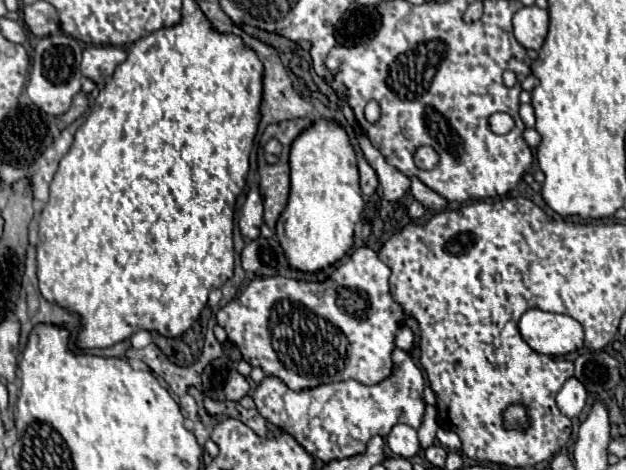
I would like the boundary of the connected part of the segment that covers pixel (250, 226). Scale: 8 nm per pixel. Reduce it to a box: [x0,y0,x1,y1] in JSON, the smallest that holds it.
[239,187,263,239]

